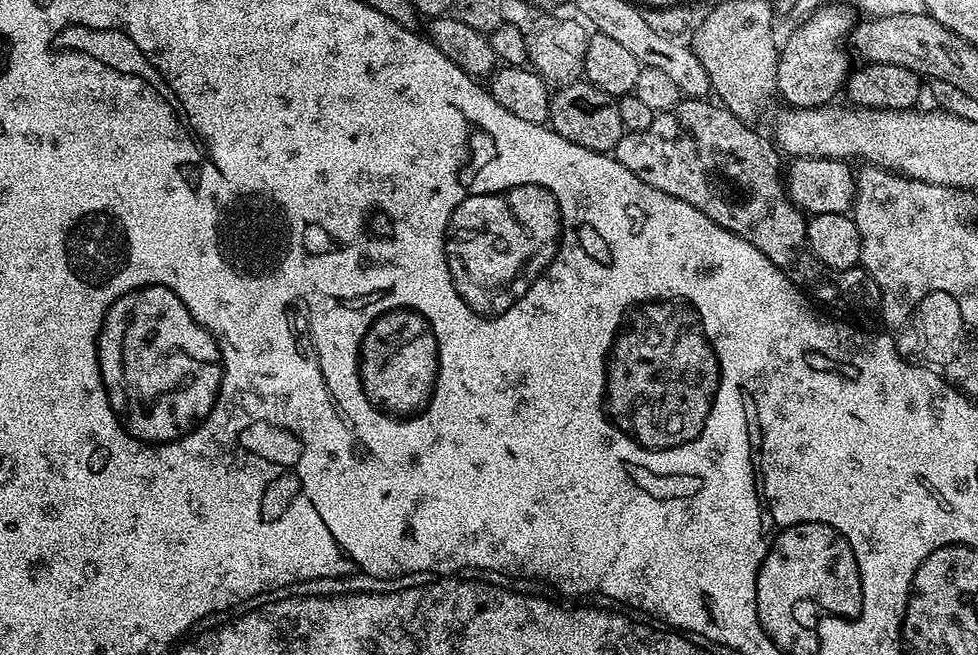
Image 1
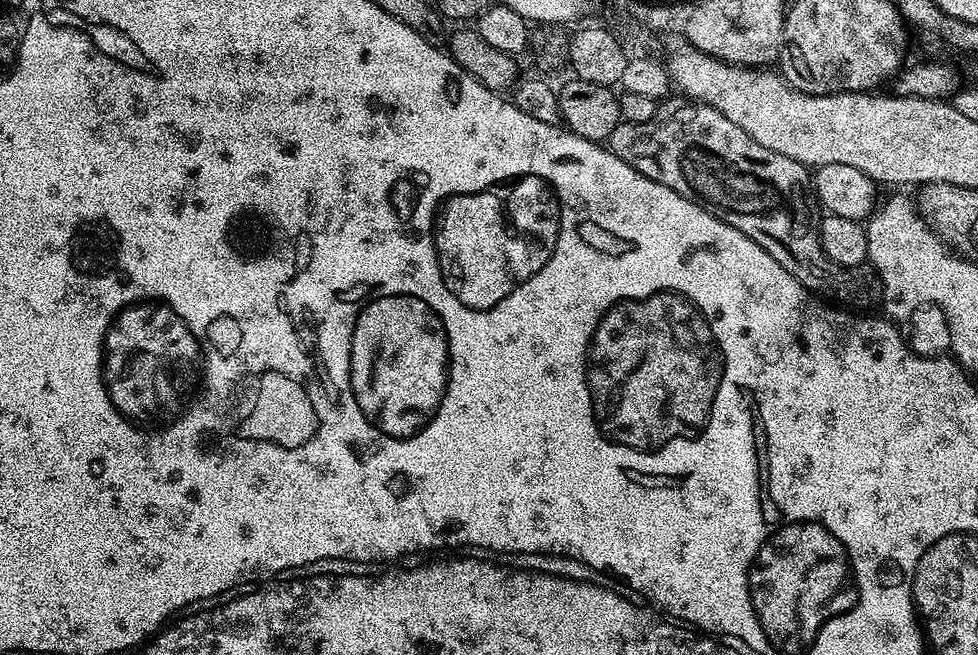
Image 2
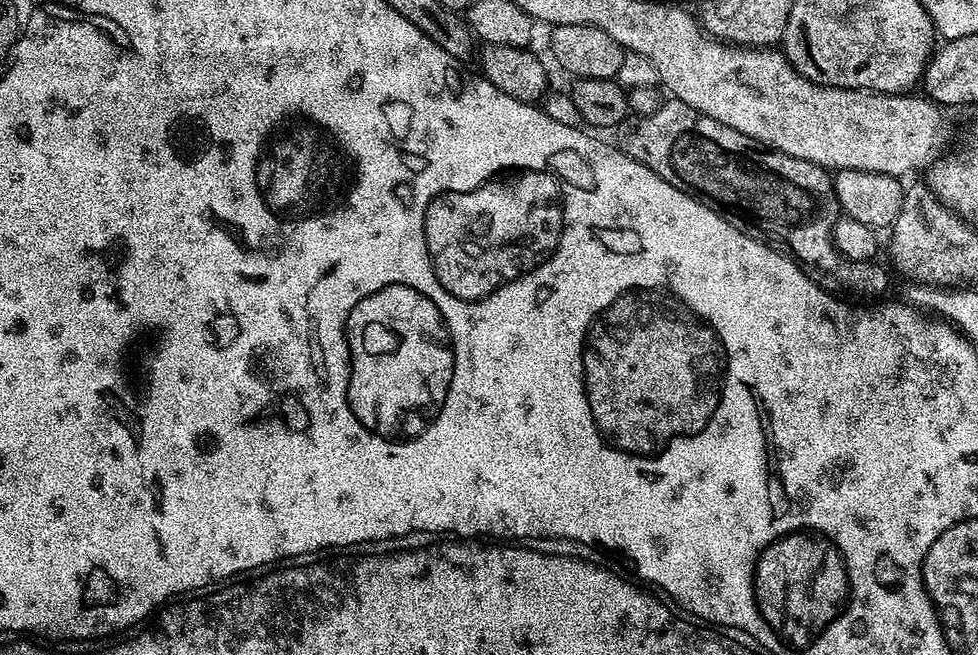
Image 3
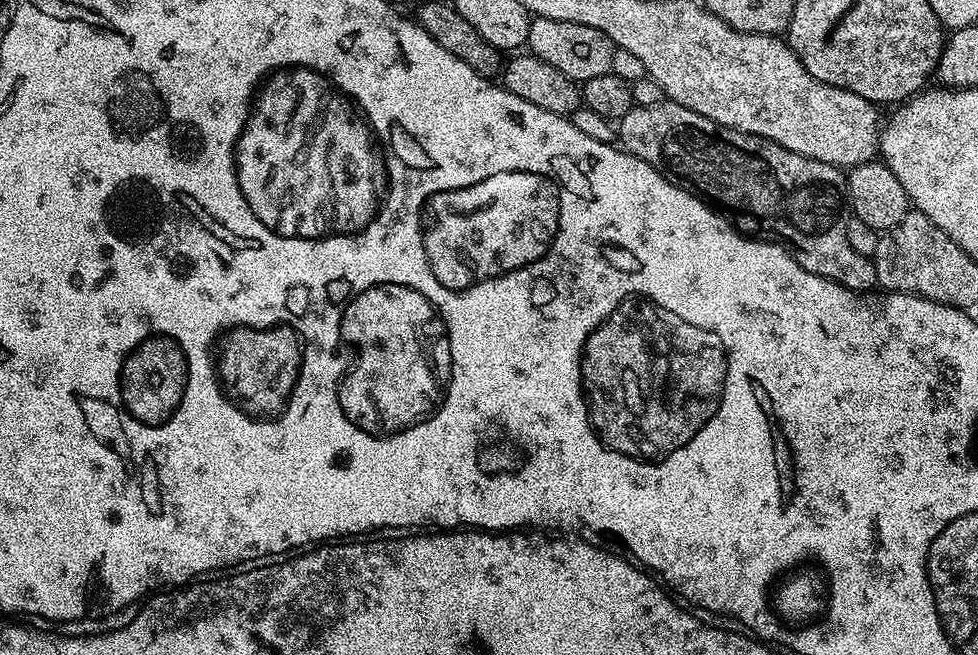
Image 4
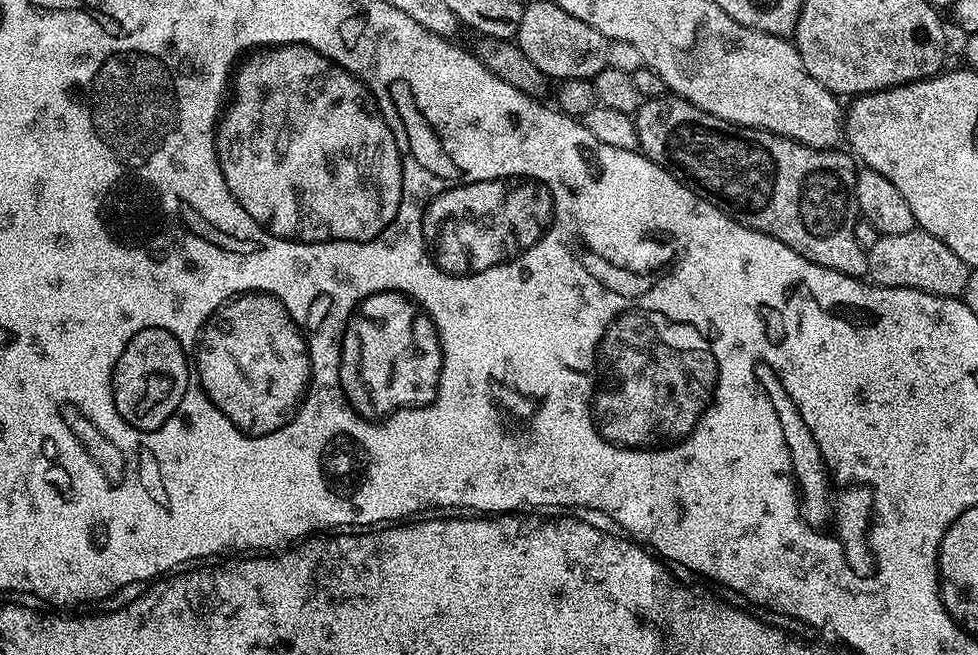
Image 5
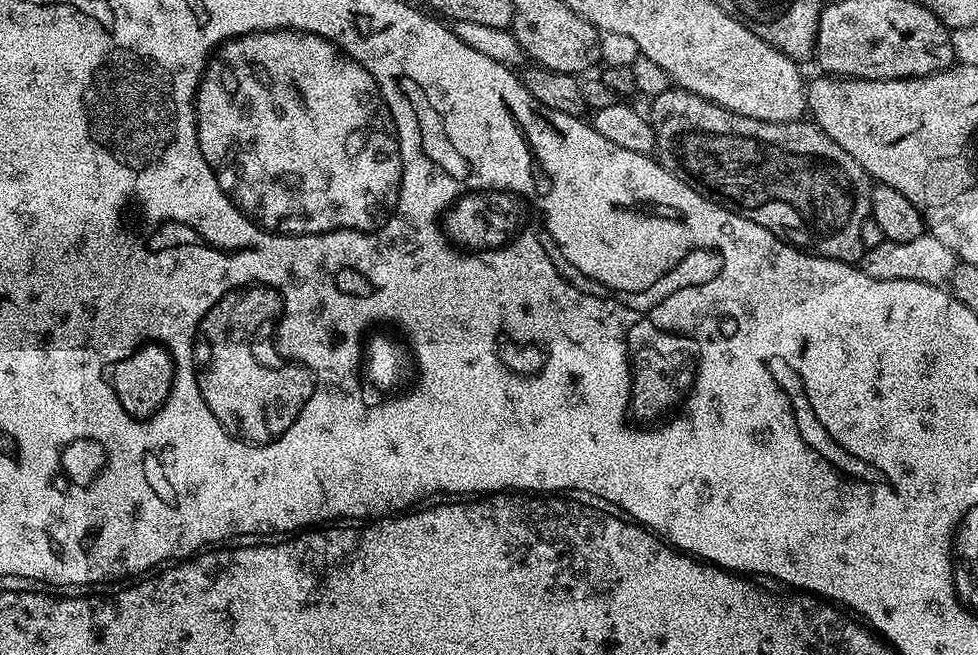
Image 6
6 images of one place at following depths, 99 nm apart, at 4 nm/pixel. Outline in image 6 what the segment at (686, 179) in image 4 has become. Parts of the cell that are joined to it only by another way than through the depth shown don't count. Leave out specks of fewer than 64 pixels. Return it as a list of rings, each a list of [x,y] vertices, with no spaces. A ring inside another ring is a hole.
[[[675,86],[666,89],[662,94],[651,97],[650,104],[652,104],[650,119],[652,129],[656,135],[656,151],[654,156],[665,170],[670,174],[674,174],[674,178],[686,182],[695,192],[704,193],[708,199],[713,200],[715,204],[721,204],[726,210],[730,210],[750,222],[758,222],[758,226],[770,230],[775,236],[779,236],[781,240],[786,240],[789,244],[794,244],[801,250],[807,250],[809,253],[817,256],[824,256],[827,260],[840,260],[843,264],[855,265],[859,261],[862,255],[862,245],[860,242],[862,222],[870,219],[874,184],[867,170],[858,162],[854,162],[854,158],[850,158],[850,154],[846,154],[846,150],[842,150],[842,146],[838,146],[838,142],[834,142],[822,129],[816,127],[815,123],[807,122],[808,124],[804,124],[805,121],[803,119],[791,120],[790,122],[766,122],[758,118],[746,118],[736,112],[726,110],[721,104],[710,102],[704,96],[687,92],[686,89]],[[772,156],[789,156],[792,160],[816,160],[816,164],[832,164],[832,168],[836,168],[836,164],[840,164],[840,160],[844,160],[844,164],[848,164],[848,168],[852,168],[852,172],[848,173],[852,176],[852,196],[844,196],[844,200],[840,200],[840,192],[828,192],[828,188],[820,188],[820,184],[796,184],[796,180],[788,180],[788,176],[792,176],[792,172],[772,172],[772,168],[764,168],[764,165],[769,160],[772,160]]]

